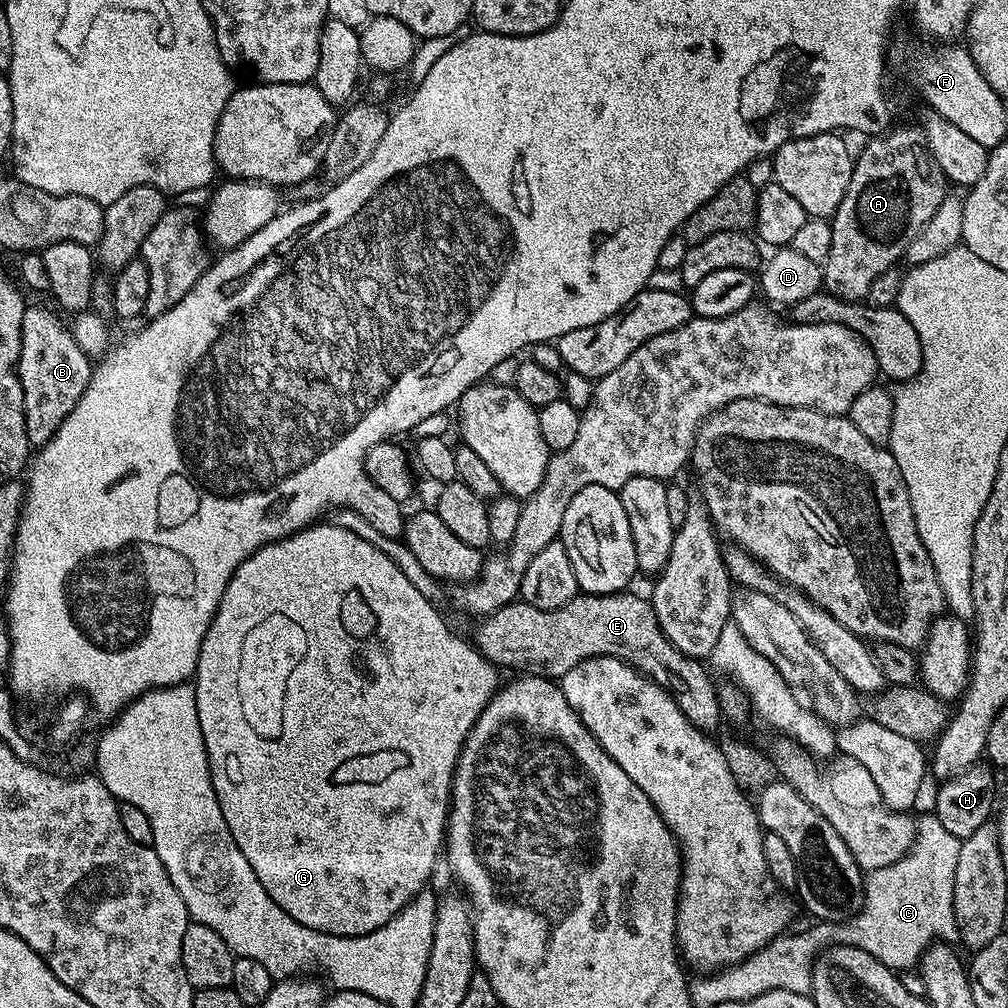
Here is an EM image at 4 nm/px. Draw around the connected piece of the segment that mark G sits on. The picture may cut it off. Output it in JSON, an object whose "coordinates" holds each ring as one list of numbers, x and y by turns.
{"coordinates":[[317,522,309,524,307,528,303,528,301,532,296,532,293,536,287,536,274,541,273,544,262,546,253,556,246,558,246,562,242,562,238,566,238,570,234,570,234,574,222,594,218,610,206,630,206,638,202,638,202,650,198,654,198,666,194,677,198,726,202,730,202,738,206,742,212,785,214,794,218,798,218,806,222,806,222,818,226,818,226,826,230,830,234,842,238,842,238,850,242,850,242,854,246,854,246,862,250,862,254,874,258,874,258,882,262,882,266,894,270,894,270,898,274,898,274,902,278,902,278,906,282,906,282,910,286,910,286,914,290,914,290,918,302,922,302,926,310,926,310,930,322,930,326,934,335,936,361,936,386,926,386,922,390,922,390,918,397,916,419,892,423,892,429,887,428,879,431,878,432,871,436,868,436,859,439,856,441,859,442,845,445,843,448,827,448,809,452,799,452,775,456,772,456,763,460,757,460,751,464,749,464,743,470,730,475,726,476,719,480,717,484,707,492,701,492,696,501,683,499,676,501,673,498,671,497,665,488,663,485,656,481,656,480,651,469,641,467,644,462,637,455,636,448,629,447,622,440,617,439,611,441,609,437,605,431,604,426,598,422,598,421,594,418,594,413,583,402,574,401,570,398,570,398,566,386,554,382,554,382,551,375,549,365,539,358,538,358,535,352,534,350,530,343,529,342,526,336,526,331,522]]}

